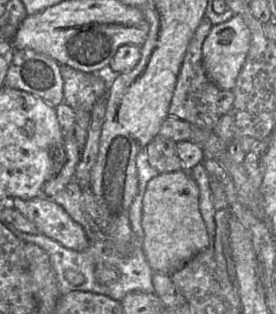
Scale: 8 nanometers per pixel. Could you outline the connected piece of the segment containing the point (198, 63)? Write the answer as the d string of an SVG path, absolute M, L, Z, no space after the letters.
M204 16L188 43L181 68L177 75L168 115L188 121L199 128L213 131L220 118L217 111L217 102L221 89L208 78L202 62L202 44L211 27L212 23Z

